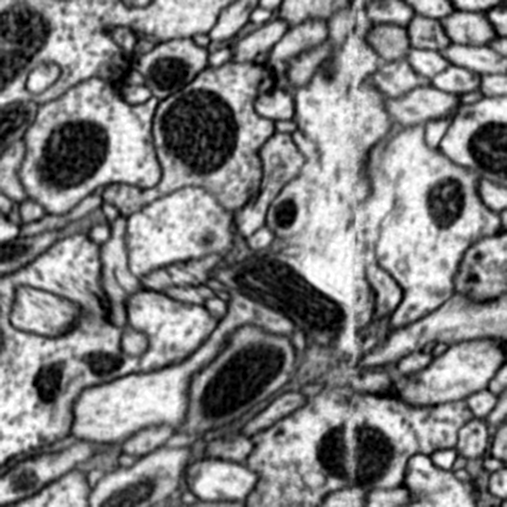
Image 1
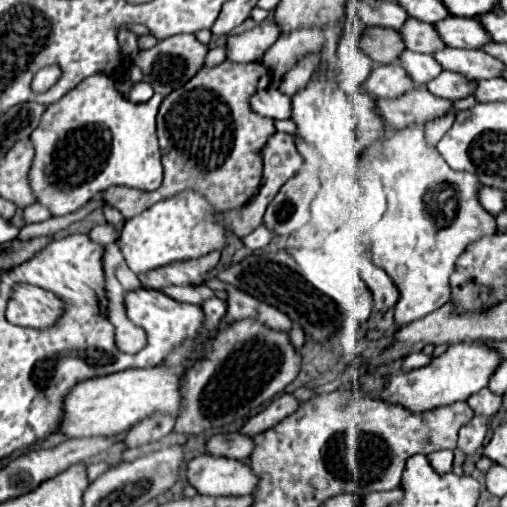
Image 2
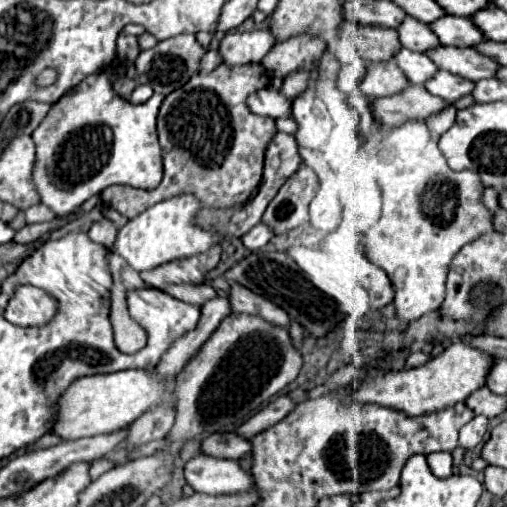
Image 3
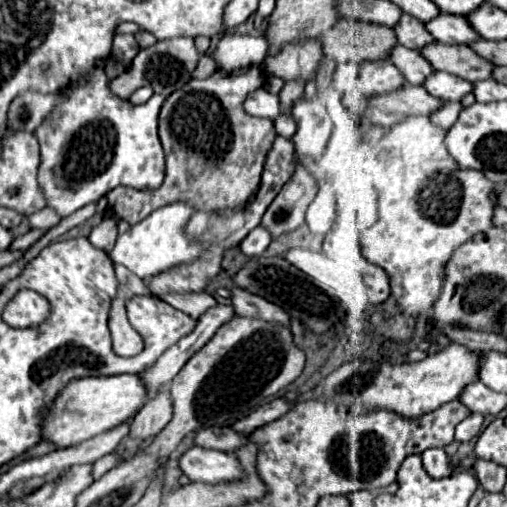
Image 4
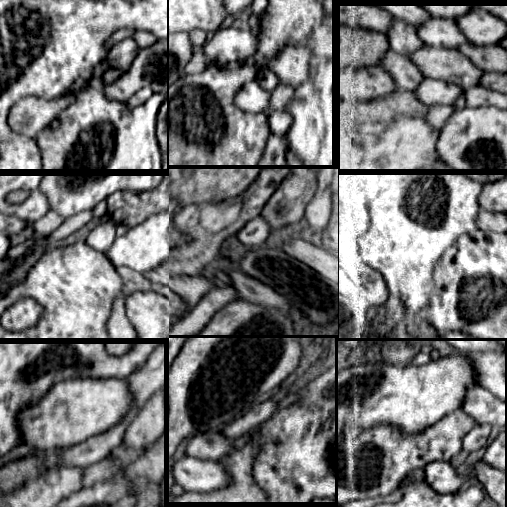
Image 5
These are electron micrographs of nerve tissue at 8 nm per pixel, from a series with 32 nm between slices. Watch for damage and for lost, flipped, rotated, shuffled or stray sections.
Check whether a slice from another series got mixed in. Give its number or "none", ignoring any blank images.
none

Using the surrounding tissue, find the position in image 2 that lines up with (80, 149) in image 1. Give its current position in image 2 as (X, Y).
(84, 152)

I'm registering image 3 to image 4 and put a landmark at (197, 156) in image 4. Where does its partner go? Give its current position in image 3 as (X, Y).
(196, 154)

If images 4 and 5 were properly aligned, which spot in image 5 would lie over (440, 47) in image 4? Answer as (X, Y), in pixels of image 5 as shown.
(435, 54)

